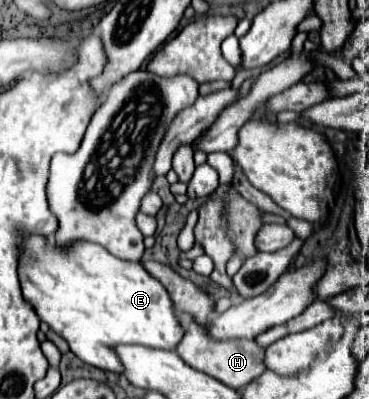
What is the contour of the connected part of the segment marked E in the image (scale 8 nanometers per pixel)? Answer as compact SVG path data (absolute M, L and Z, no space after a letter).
M28 237L20 261L20 285L24 299L34 307L38 317L46 321L54 333L62 335L68 341L70 351L76 357L98 369L114 371L120 375L124 373L124 365L116 355L118 345L144 345L174 351L180 343L180 337L184 337L180 315L164 285L154 279L142 267L142 263L128 263L116 259L96 243L76 241L72 243L72 247L58 249L44 237Z

